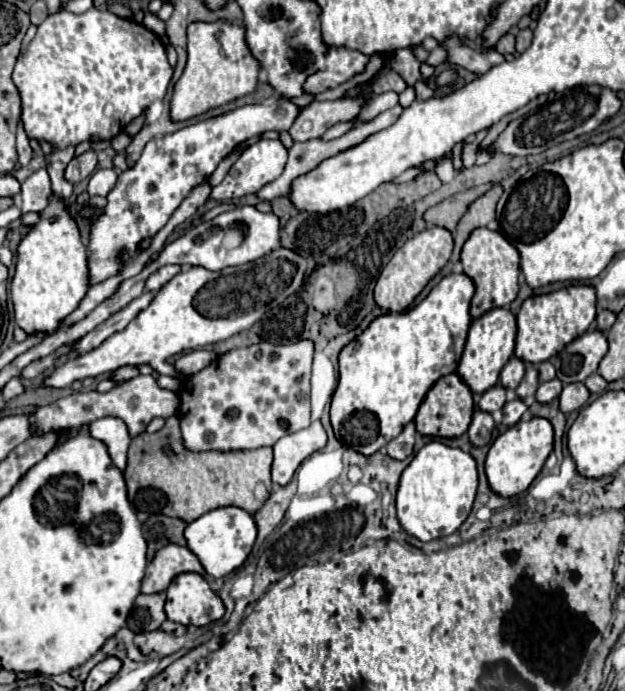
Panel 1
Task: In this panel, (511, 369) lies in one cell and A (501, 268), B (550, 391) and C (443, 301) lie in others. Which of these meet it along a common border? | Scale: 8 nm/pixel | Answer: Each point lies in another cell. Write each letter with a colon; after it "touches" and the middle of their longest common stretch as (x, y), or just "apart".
A: apart
B: apart
C: apart

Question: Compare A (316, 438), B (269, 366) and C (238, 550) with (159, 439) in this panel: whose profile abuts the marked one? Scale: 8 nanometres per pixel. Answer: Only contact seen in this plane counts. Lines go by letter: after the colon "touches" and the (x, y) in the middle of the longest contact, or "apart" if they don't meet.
A: touches (271, 465)
B: touches (212, 450)
C: touches (222, 507)

